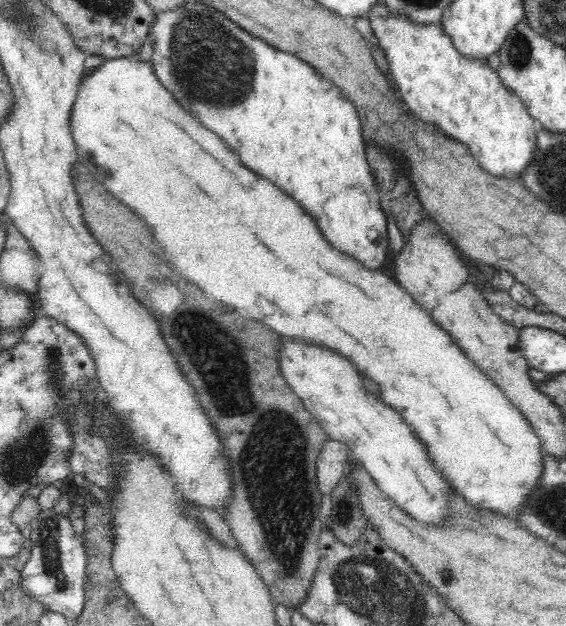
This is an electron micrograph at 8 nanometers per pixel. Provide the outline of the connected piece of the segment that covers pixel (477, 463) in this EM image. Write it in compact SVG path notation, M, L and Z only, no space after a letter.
M106 58L89 74L83 74L77 87L76 99L72 104L69 128L75 143L78 165L85 167L98 184L104 186L112 196L129 207L151 229L155 242L161 245L182 277L192 281L217 302L236 307L252 319L265 321L267 327L280 336L324 346L348 358L363 376L369 377L380 386L383 403L398 412L410 430L414 430L415 436L424 443L428 460L436 466L435 469L442 474L442 477L447 479L451 489L458 496L464 497L465 501L474 507L519 519L526 497L536 489L544 469L540 440L522 413L510 403L493 380L484 375L484 372L481 372L476 364L464 355L448 332L438 326L403 287L380 270L366 269L357 259L334 249L321 234L312 216L308 215L294 199L264 177L244 167L237 155L213 131L196 121L174 99L168 88L165 88L158 76L154 74L154 68L150 62L134 62L130 58Z

